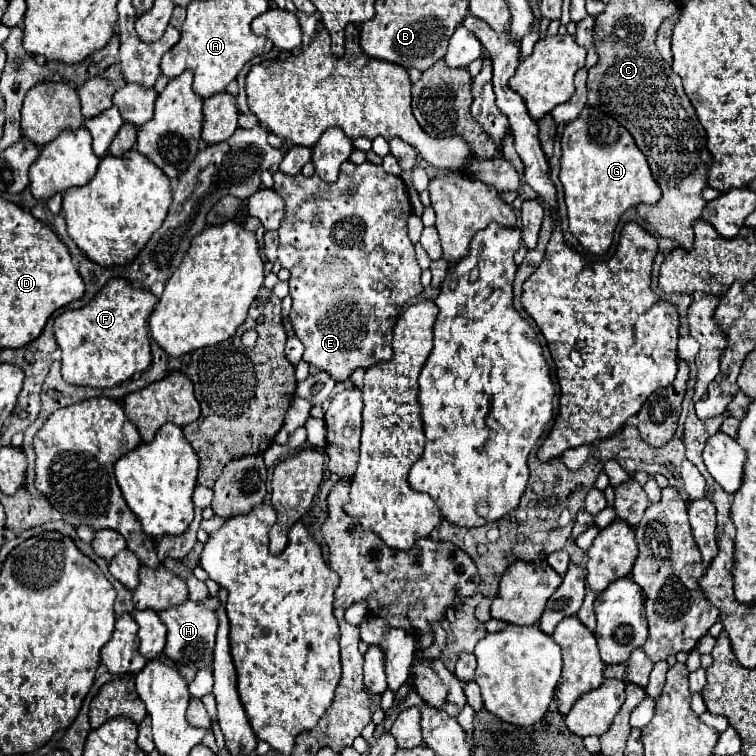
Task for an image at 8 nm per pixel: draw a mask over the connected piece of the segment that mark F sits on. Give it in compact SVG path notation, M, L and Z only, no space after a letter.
M111 278L87 306L79 310L61 312L55 318L55 338L63 352L63 360L61 360L63 380L75 386L111 388L147 370L147 366L151 364L147 318L151 316L155 304L157 304L157 298L147 288L133 288L125 278Z

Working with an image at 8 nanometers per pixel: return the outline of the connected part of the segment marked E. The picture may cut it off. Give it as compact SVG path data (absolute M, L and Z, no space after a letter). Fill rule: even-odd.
M349 160L343 162L335 184L323 182L317 174L309 178L297 174L291 178L277 172L273 174L273 180L277 194L285 200L285 218L279 226L279 262L291 274L289 294L293 298L293 310L289 320L295 328L295 336L305 346L303 360L329 372L337 380L347 380L355 368L369 368L391 358L391 338L399 308L423 292L419 282L421 268L417 266L413 242L407 234L411 202L403 180L387 174L383 166L375 166L369 160L363 164L353 164ZM283 224L291 236L289 240L299 242L299 250L283 250ZM363 238L365 266L339 266L347 264L347 250L357 250L357 242Z

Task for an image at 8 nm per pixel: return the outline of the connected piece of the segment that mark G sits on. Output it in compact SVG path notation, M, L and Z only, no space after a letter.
M585 106L561 136L561 184L569 212L569 230L591 254L605 254L611 246L621 214L641 202L659 202L661 190L653 180L643 152L631 134L601 110Z

